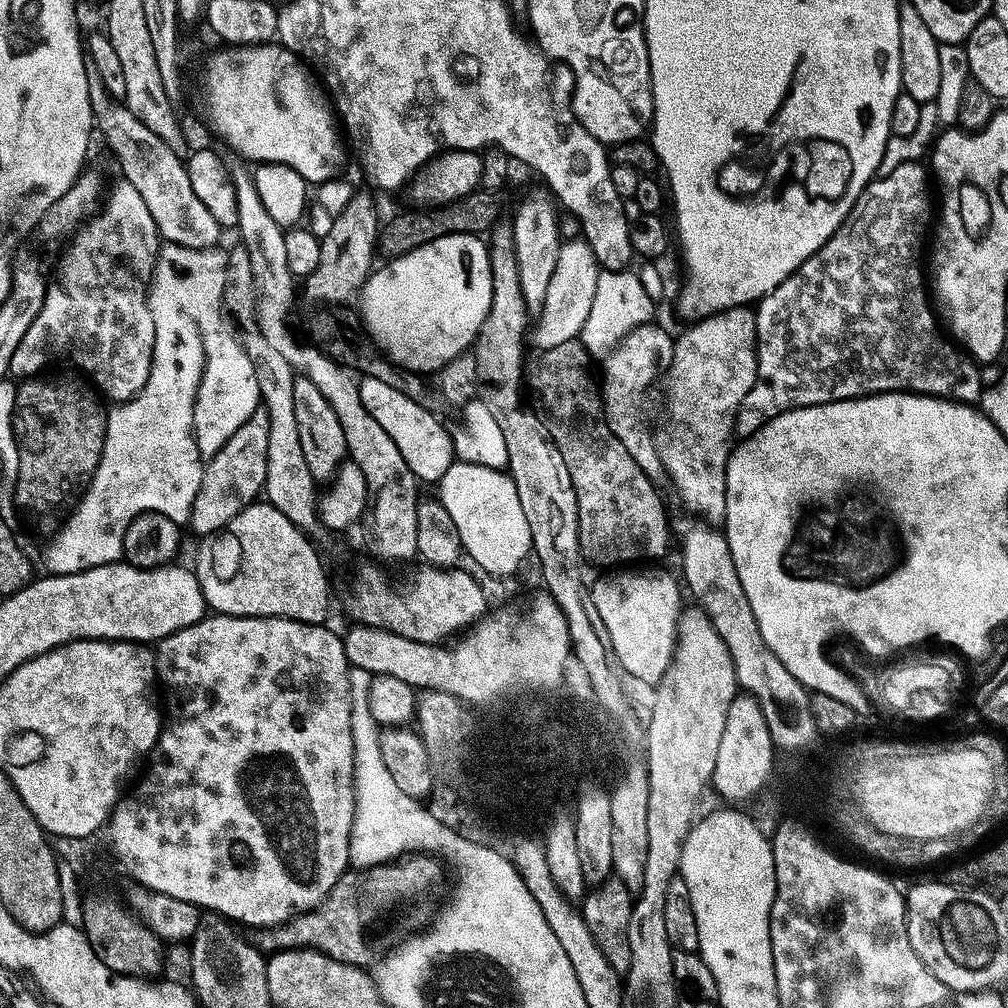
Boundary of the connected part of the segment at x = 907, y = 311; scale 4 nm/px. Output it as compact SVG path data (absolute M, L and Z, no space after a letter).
M920 162L899 166L894 171L896 178L891 180L886 177L884 194L878 196L886 198L888 202L898 202L890 200L888 192L892 190L888 188L900 188L894 190L894 196L900 196L900 212L904 214L906 222L912 220L916 234L914 252L912 256L904 256L902 262L908 264L904 270L910 270L910 274L886 276L884 270L866 270L866 246L854 246L854 232L846 232L848 236L842 236L840 228L834 238L830 238L830 242L818 250L818 254L811 256L790 279L778 286L778 290L760 301L756 312L756 327L760 329L760 336L763 336L760 351L761 379L749 394L746 405L746 416L754 423L763 425L765 422L773 422L799 408L817 408L843 400L862 400L865 396L886 396L889 392L937 396L939 400L955 400L957 404L969 406L981 403L986 391L986 383L980 377L981 365L961 351L942 331L941 321L930 299L929 285L928 288L924 285L924 268L920 263L925 259L926 241L934 224L934 200L928 197L930 176L926 168L924 173L923 167L925 165Z

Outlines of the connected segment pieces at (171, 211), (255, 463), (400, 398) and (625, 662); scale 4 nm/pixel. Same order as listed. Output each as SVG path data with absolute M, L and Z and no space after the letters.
M85 49L83 66L86 69L87 92L90 94L93 121L114 154L122 172L123 179L142 195L154 222L159 226L161 239L173 247L196 251L213 251L220 245L224 229L198 199L183 157L172 151L162 138L151 133L142 122L138 122L132 111L108 94L96 59Z
M261 406L207 463L188 523L197 537L210 538L222 532L245 507L261 497L266 487L269 438L269 413Z
M373 378L367 380L365 379L361 383L360 393L362 402L374 418L374 422L378 422L378 426L382 426L382 430L386 430L386 434L390 434L390 438L394 438L394 446L398 446L399 453L406 460L406 466L410 466L417 481L424 483L425 480L432 486L439 485L452 464L458 460L453 444L453 433L440 425L439 418L434 414L435 411L414 402L401 389L381 380Z
M620 574L606 578L591 587L591 603L599 623L605 626L608 642L617 663L629 676L640 680L649 675L663 677L672 663L675 642L679 636L682 588L673 576L656 574Z

